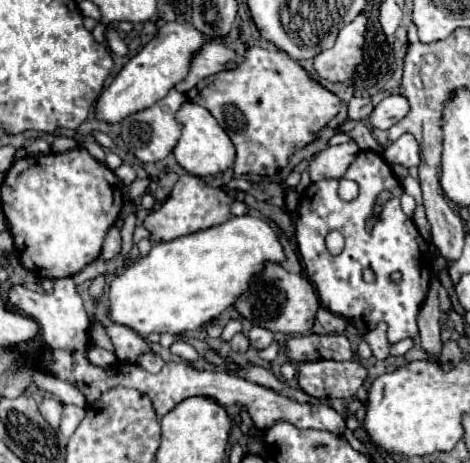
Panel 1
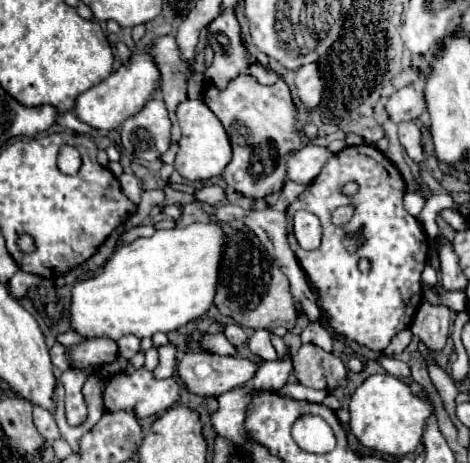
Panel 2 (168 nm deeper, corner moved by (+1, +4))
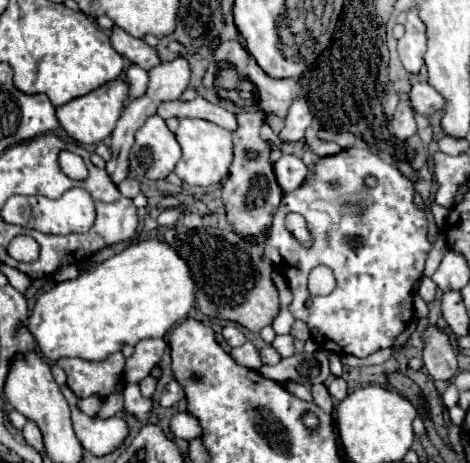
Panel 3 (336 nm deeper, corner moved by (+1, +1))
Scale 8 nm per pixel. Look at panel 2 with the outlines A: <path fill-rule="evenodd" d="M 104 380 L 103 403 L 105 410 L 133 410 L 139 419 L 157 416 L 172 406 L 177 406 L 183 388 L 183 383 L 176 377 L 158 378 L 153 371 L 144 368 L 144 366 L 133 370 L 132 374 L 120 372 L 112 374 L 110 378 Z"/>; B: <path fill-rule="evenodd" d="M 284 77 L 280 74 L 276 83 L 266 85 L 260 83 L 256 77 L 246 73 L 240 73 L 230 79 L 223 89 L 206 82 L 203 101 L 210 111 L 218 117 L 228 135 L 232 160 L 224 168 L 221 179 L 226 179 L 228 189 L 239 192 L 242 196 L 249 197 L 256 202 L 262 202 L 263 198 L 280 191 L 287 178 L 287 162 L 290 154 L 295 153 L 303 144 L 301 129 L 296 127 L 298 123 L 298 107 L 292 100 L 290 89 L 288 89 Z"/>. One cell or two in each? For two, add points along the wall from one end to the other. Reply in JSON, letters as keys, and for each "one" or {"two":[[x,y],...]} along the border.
{"A":"one","B":"one"}

